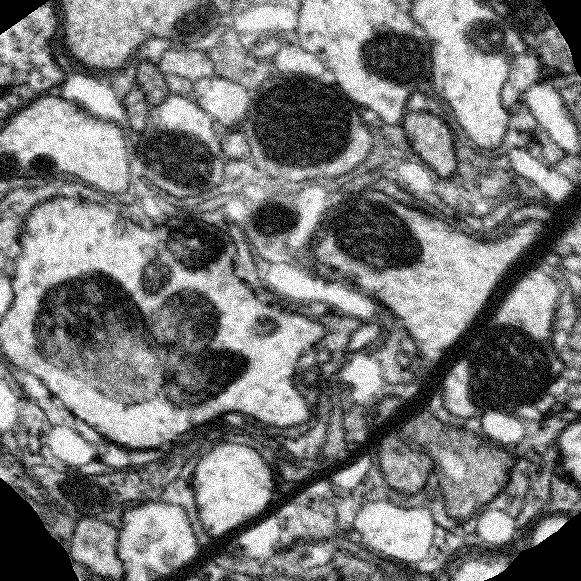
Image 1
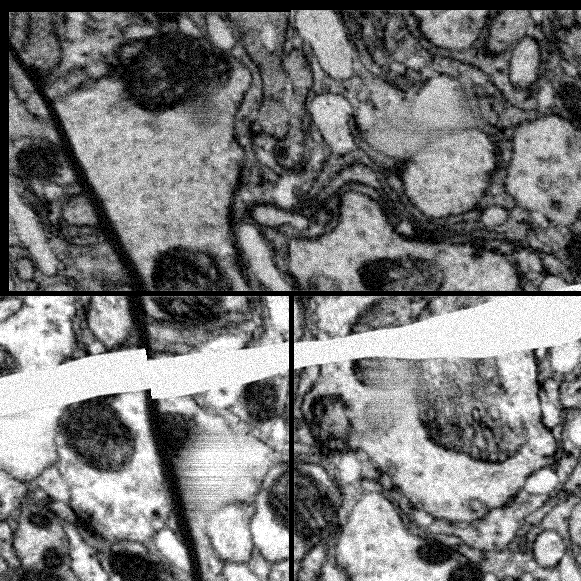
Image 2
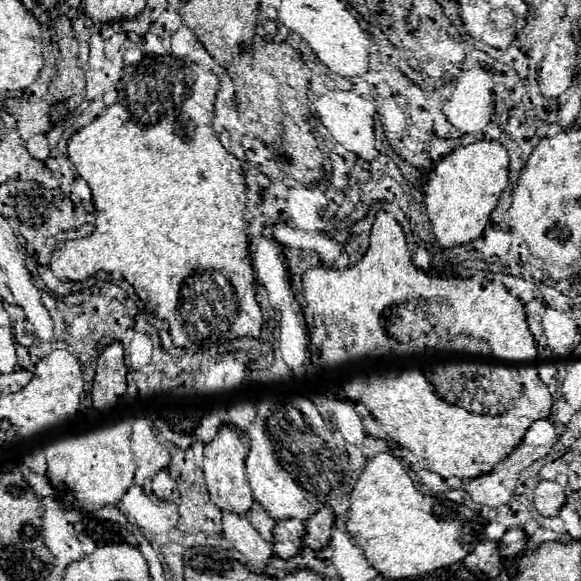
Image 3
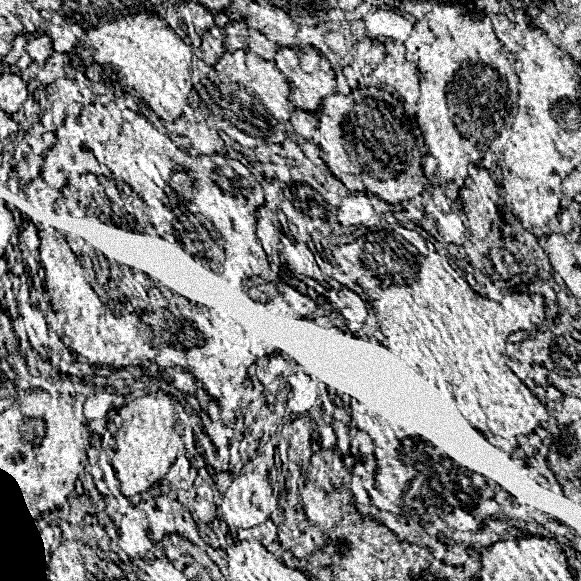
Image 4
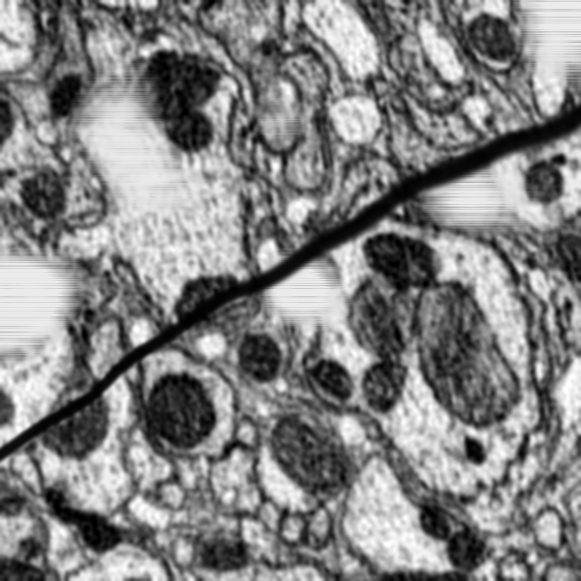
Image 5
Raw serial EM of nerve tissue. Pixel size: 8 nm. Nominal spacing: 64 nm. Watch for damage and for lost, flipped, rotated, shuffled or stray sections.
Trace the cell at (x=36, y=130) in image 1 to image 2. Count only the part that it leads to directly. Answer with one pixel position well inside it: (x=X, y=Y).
(x=396, y=574)

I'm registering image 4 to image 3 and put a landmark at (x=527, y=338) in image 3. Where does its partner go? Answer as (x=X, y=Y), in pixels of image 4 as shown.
(x=61, y=308)

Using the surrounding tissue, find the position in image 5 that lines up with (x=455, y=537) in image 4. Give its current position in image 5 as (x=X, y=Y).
(x=178, y=28)

